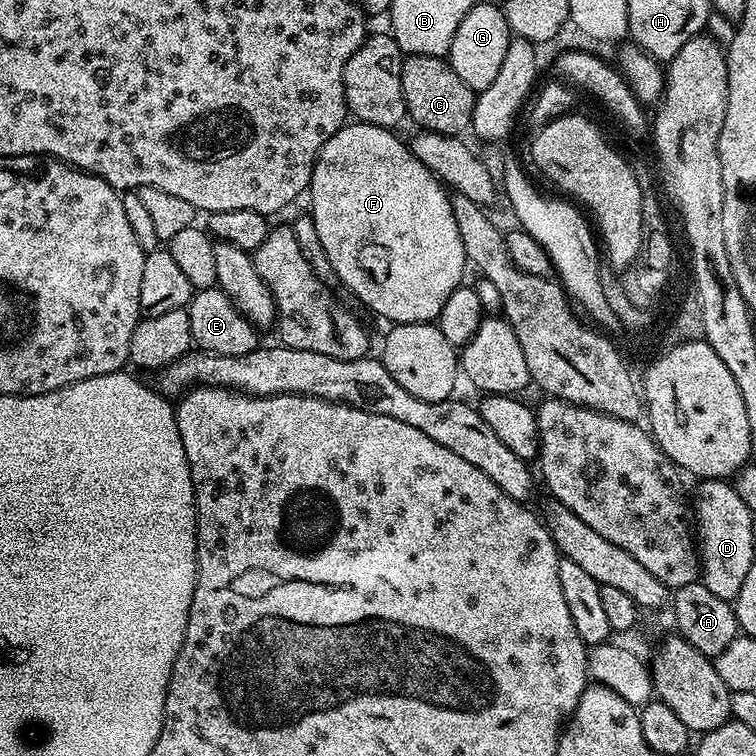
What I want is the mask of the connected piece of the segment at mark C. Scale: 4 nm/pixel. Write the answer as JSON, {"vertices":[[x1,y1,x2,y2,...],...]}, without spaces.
{"vertices":[[405,55,400,77,402,78,402,94,408,107,408,116,414,123,420,124,416,126,425,132,437,132,447,136,460,136,471,129,477,93,472,92,470,86,466,86,466,82,458,78,458,74,454,74,447,59,438,56]]}

